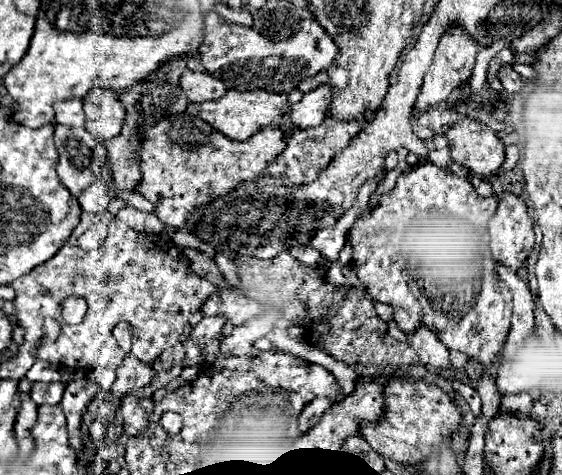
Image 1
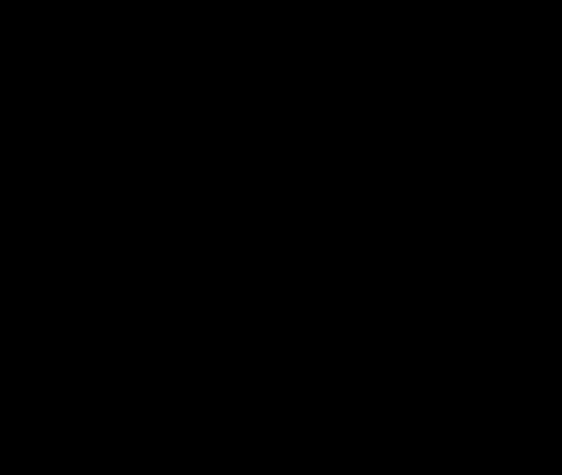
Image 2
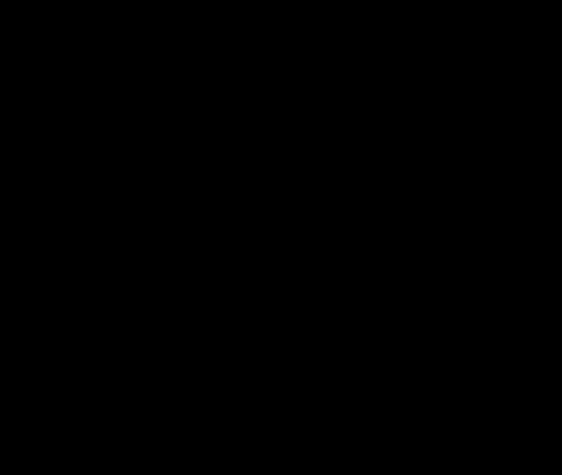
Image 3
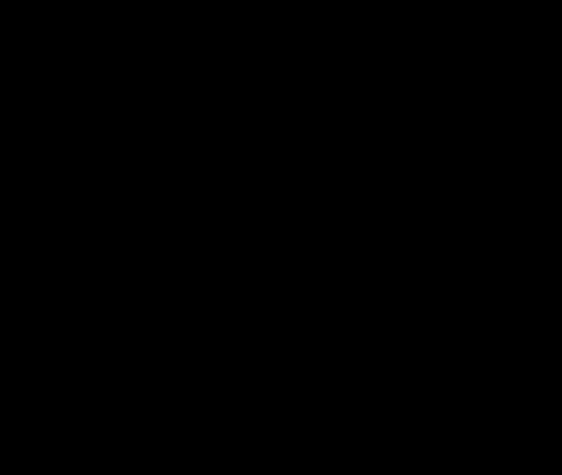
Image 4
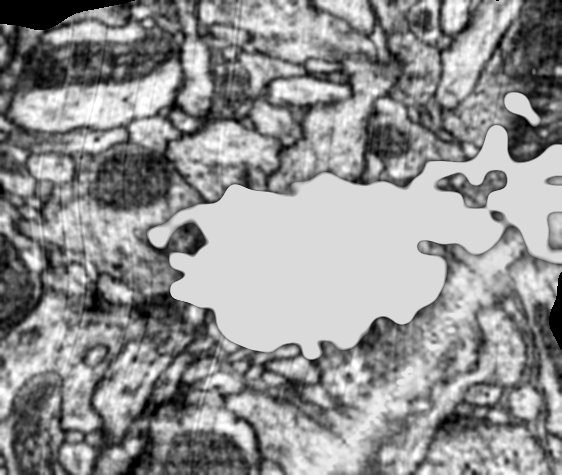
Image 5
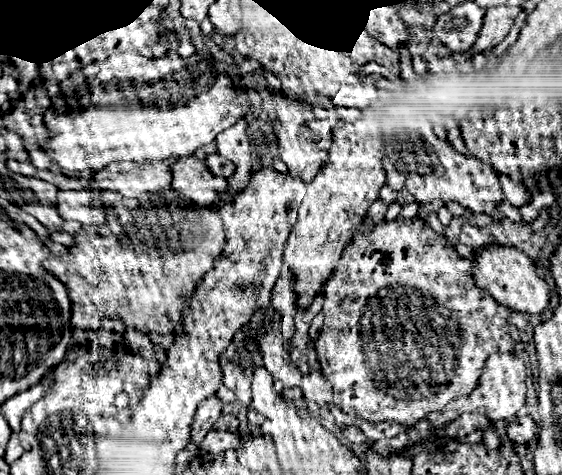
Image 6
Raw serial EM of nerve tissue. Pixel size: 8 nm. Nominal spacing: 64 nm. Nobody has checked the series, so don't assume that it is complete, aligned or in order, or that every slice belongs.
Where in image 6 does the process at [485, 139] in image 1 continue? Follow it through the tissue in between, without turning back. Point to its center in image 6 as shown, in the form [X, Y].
[509, 277]

